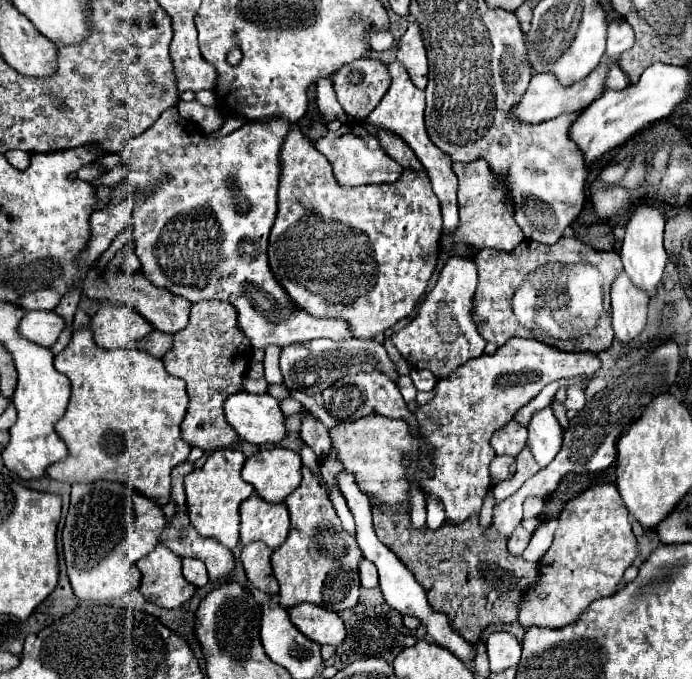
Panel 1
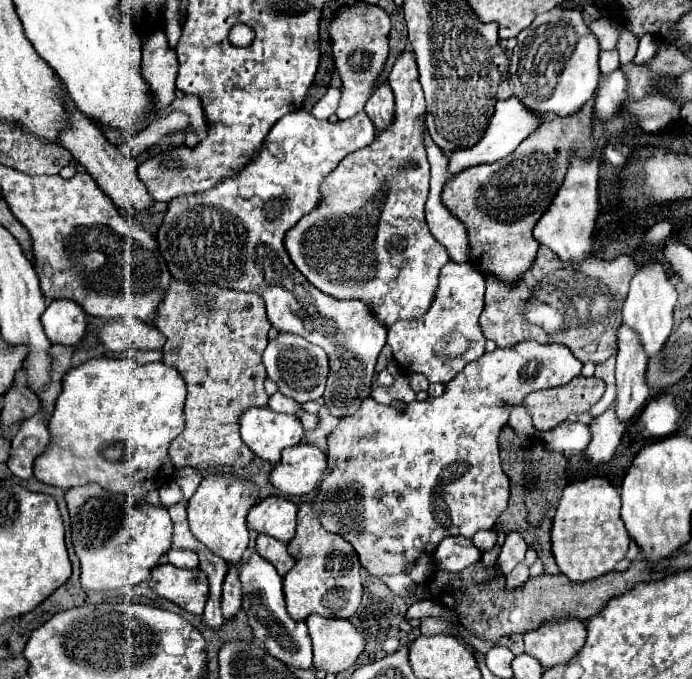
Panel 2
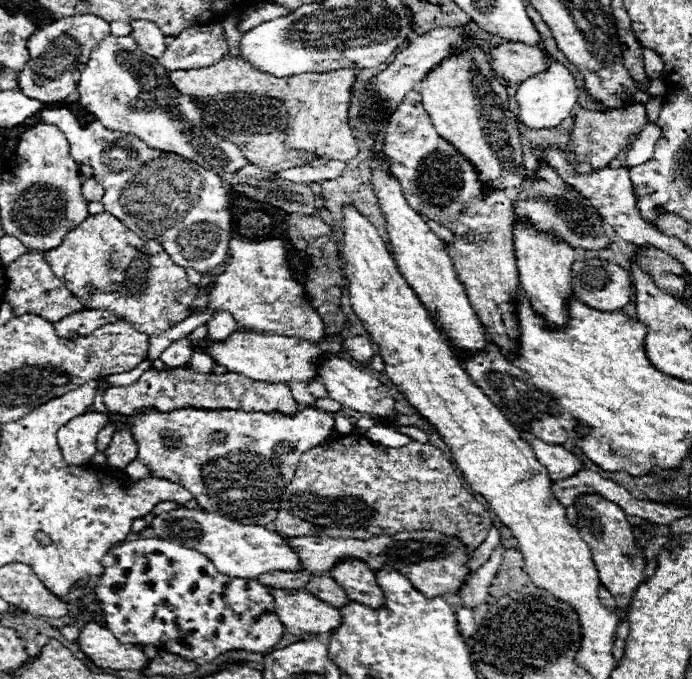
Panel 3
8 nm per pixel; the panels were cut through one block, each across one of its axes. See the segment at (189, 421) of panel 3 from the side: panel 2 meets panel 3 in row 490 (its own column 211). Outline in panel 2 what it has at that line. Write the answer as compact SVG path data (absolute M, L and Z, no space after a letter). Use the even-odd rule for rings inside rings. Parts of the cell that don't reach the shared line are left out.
M306 110L286 114L268 132L268 138L264 140L258 158L254 158L238 176L218 182L216 188L208 192L174 198L156 234L160 252L168 264L170 274L176 280L192 284L216 284L242 292L256 292L266 302L266 312L272 326L276 326L280 332L294 332L326 350L330 360L330 374L326 382L324 402L328 410L338 418L356 412L358 406L366 398L370 398L376 358L386 346L388 328L376 320L374 312L370 312L370 306L366 302L336 300L314 288L292 264L284 248L284 236L302 216L310 214L318 206L318 200L322 196L320 184L338 166L338 162L346 158L350 152L372 144L374 136L376 128L366 116L366 112L358 112L358 116L338 120L334 124L328 120L318 120Z

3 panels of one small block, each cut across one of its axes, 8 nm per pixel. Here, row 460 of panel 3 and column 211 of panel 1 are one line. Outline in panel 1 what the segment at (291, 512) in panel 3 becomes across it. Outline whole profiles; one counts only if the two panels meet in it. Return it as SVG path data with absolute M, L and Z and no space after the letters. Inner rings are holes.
M206 300L196 302L190 308L190 320L186 328L174 334L172 348L162 356L166 370L178 376L188 386L190 404L182 420L182 440L190 446L198 446L204 452L220 450L240 442L238 434L224 418L224 402L228 396L242 392L242 380L246 378L252 360L252 346L238 326L236 308L230 302Z

